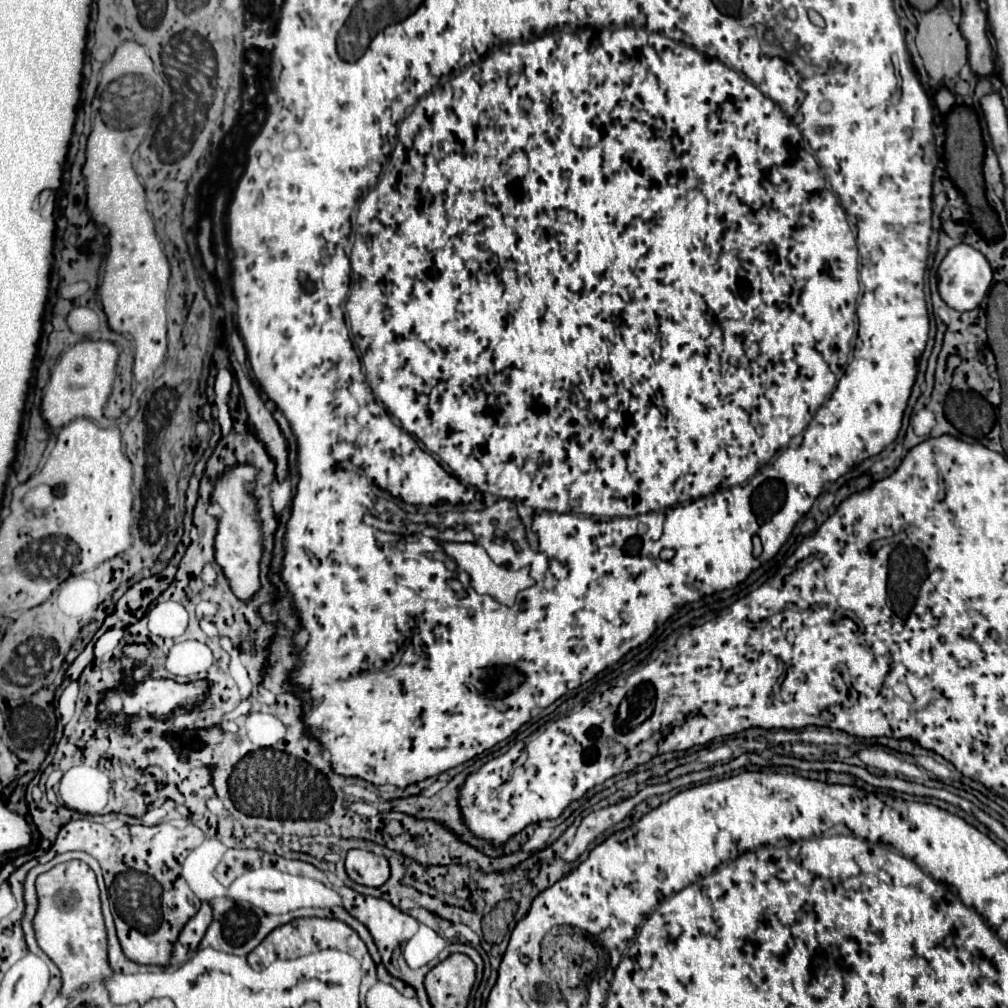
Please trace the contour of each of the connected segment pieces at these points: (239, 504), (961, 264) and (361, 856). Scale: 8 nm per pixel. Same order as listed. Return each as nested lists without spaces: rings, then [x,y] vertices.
[[[238,465],[234,469],[226,469],[226,473],[218,479],[216,489],[212,493],[212,505],[218,505],[222,515],[218,517],[218,535],[216,535],[216,563],[224,569],[224,575],[230,581],[230,587],[238,599],[248,599],[260,587],[258,581],[258,563],[262,559],[262,531],[260,521],[254,515],[254,483],[256,469],[252,465]]]
[[[960,243],[956,247],[952,247],[946,257],[942,259],[940,267],[938,267],[938,291],[940,291],[940,297],[942,301],[956,309],[956,311],[970,311],[970,309],[976,309],[984,295],[988,295],[988,289],[992,285],[992,269],[990,269],[990,263],[986,261],[986,257],[966,245],[966,243]]]
[[[350,849],[346,855],[346,873],[352,881],[366,887],[380,887],[390,877],[386,857],[378,857],[364,849]]]

